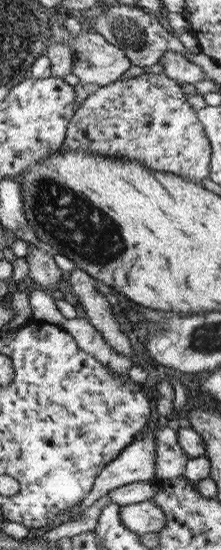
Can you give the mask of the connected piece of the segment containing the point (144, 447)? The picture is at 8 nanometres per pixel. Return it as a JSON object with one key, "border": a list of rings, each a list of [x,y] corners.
{"border":[[[153,430],[127,445],[103,468],[80,507],[89,507],[95,500],[117,487],[135,482],[151,482],[156,478],[155,457],[157,457],[157,440]]]}

